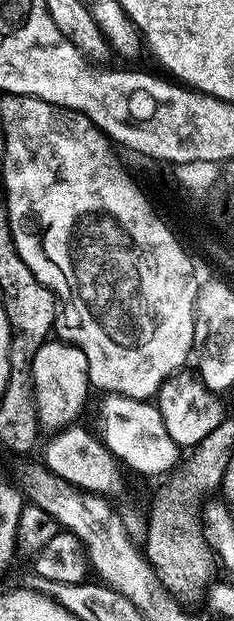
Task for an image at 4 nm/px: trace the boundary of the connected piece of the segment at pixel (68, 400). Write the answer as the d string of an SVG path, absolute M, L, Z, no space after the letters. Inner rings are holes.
M48 341L37 349L37 357L33 357L33 385L40 428L62 429L78 420L75 418L82 413L89 392L88 369L89 361L85 361L85 353L81 353L81 349L72 343Z

